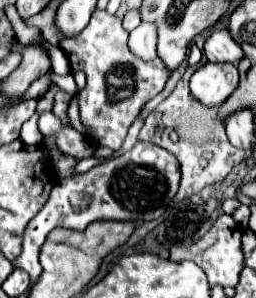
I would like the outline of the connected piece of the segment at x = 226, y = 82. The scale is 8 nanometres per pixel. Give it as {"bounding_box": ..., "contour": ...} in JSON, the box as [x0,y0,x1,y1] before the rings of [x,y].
{"bounding_box":[191,63,239,107],"contour":[[[207,63],[199,67],[191,81],[191,95],[205,107],[219,107],[237,89],[239,73],[231,63]]]}

